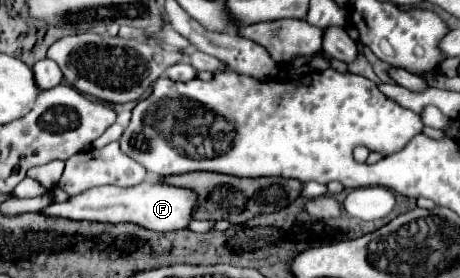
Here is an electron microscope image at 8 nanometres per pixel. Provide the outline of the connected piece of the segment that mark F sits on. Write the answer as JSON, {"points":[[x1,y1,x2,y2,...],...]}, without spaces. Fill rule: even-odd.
{"points":[[143,181,133,187,93,187,79,197,65,203,51,205,45,209,47,215,61,215,67,219,87,219,87,221,107,221,107,223,135,223,151,231,177,231,187,229,191,213,197,207,197,195,191,189,175,187,163,181]]}

